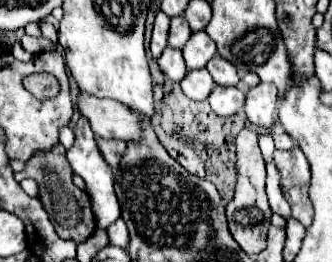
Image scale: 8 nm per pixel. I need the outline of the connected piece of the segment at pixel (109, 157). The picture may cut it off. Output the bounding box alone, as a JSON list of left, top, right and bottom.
[95,137,125,169]

